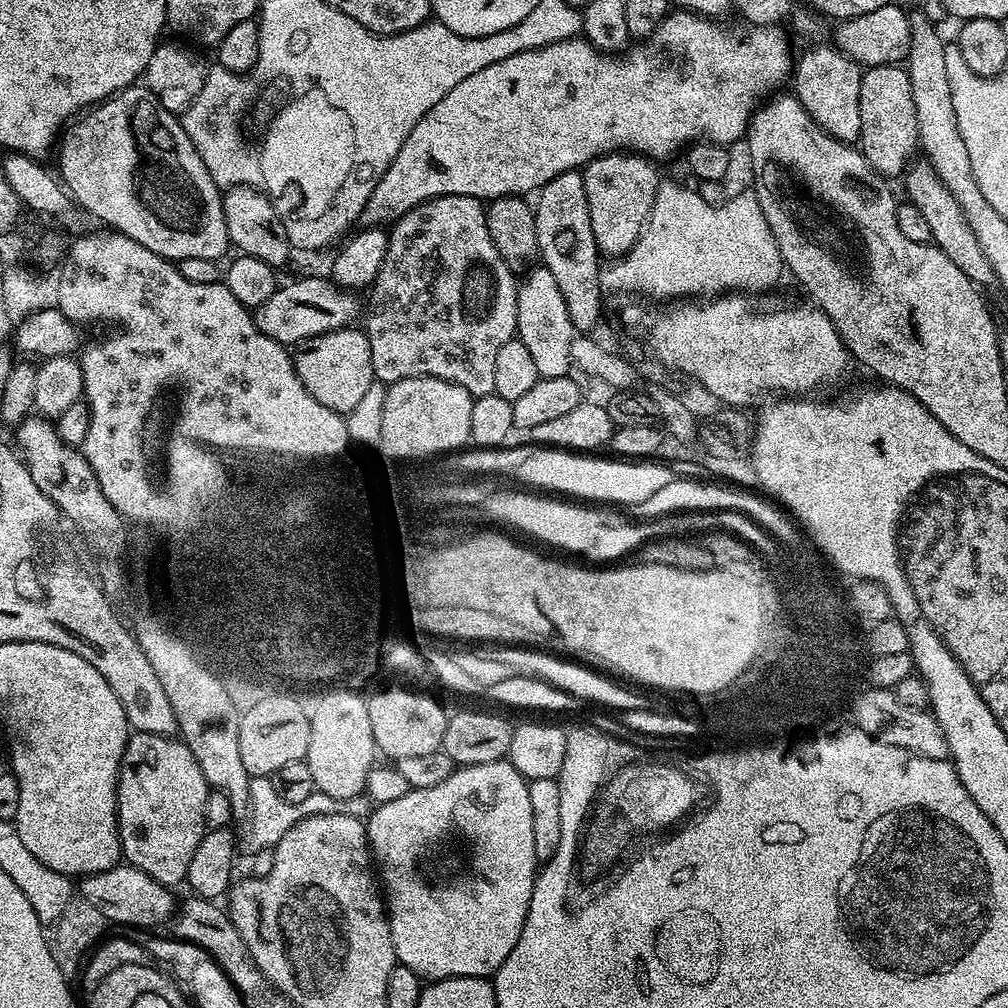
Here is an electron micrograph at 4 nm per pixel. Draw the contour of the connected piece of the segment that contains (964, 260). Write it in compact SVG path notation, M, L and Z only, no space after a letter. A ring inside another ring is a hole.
M927 162L915 164L913 163L906 172L907 199L914 206L918 206L926 222L930 222L932 243L940 248L942 254L946 254L946 258L950 258L950 262L954 262L954 266L958 266L958 270L962 270L962 274L966 274L966 278L970 278L973 284L977 286L995 285L997 283L996 274L990 266L990 258L986 258L986 254L982 252L982 246L978 246L978 238L974 238L974 230L970 230L970 222L966 222L966 214L962 214L962 206L954 202L954 194L946 190L942 178L938 178L931 164Z

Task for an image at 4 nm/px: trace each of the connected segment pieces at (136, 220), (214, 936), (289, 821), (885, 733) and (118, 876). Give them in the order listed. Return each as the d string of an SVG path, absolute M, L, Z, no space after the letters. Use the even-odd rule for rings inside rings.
M149 87L124 88L87 109L79 119L63 129L58 152L59 148L59 179L73 201L89 217L97 216L104 223L101 225L134 238L146 246L146 250L173 262L186 258L219 261L220 255L229 251L222 189L214 182L214 178L210 178L206 162L202 162L197 154L194 142L186 134L177 113L164 109Z
M189 895L189 900L179 905L175 913L175 935L190 944L196 944L206 950L216 959L218 966L227 969L228 977L232 979L241 996L255 1002L261 999L262 993L269 989L268 980L258 970L246 942L242 942L242 934L238 934L238 926L228 917L227 911L219 903L201 900L199 896ZM220 907L220 908L219 908ZM261 991L261 992L260 992Z
M253 777L249 781L249 813L252 822L246 836L251 851L266 848L274 848L287 830L296 825L306 817L317 816L318 814L349 814L350 817L367 819L371 815L374 805L366 794L361 794L350 799L336 799L325 792L314 791L300 803L286 802L284 798L278 796L269 777Z
M869 687L868 692L860 692L852 704L852 716L855 727L870 734L878 742L898 746L902 750L913 751L922 758L931 760L948 760L948 743L942 726L928 710L910 710L898 702L895 691L887 688Z
M119 864L109 871L83 877L78 884L81 897L100 908L109 923L152 926L175 913L176 901L167 885L158 883L144 871L129 864Z

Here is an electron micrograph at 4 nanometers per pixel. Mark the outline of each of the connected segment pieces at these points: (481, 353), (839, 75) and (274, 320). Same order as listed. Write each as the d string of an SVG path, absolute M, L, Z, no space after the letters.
M439 196L427 200L414 210L410 210L401 220L391 225L388 232L388 249L382 262L382 270L378 270L376 281L370 286L372 297L366 300L366 316L368 312L368 341L370 342L370 358L372 359L372 375L385 385L398 382L402 378L442 378L446 382L454 382L462 386L474 398L491 396L494 393L494 361L498 359L498 350L506 346L508 340L516 336L516 289L518 280L503 258L499 256L494 242L491 241L487 229L485 205L472 196Z
M831 43L820 44L799 53L794 64L794 94L802 106L816 122L836 140L855 145L862 130L862 110L860 109L861 65L857 64Z
M304 276L301 280L292 280L289 284L281 283L254 310L254 319L258 330L266 334L266 338L274 338L285 346L300 346L327 332L349 327L356 315L361 315L362 304L355 300L353 293L340 287L331 279L323 280L320 276Z

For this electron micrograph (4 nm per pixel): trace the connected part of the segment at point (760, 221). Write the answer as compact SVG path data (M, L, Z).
M668 178L661 179L656 191L656 201L643 234L629 252L615 261L606 276L628 292L641 292L656 300L676 302L681 298L712 298L717 294L728 294L733 290L768 288L780 280L782 261L774 234L758 206L755 191L740 192L725 204L711 204L696 192L683 188Z

